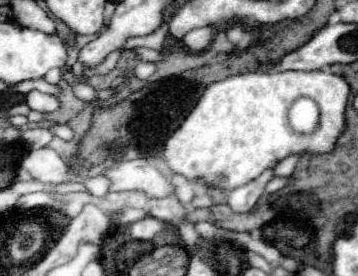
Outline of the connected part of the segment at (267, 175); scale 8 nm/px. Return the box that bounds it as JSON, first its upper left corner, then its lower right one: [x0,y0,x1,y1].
[228,169,274,213]

